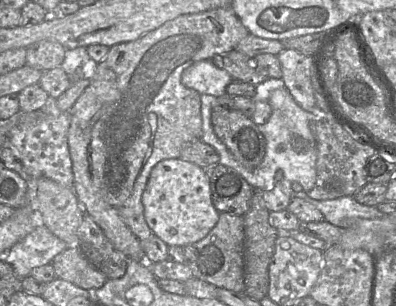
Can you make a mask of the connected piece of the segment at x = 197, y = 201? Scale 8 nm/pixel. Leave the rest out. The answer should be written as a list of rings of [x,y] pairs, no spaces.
[[[180,158],[163,160],[153,167],[142,204],[152,233],[168,246],[186,247],[202,240],[217,224],[220,214],[212,203],[205,169]]]

